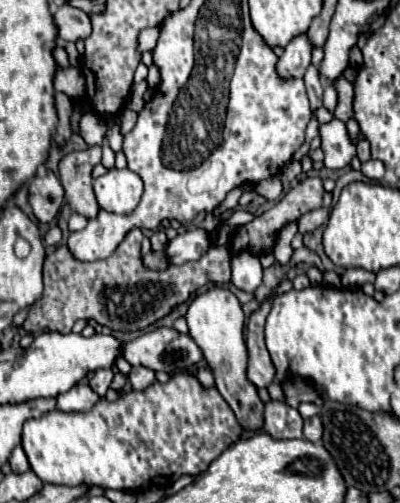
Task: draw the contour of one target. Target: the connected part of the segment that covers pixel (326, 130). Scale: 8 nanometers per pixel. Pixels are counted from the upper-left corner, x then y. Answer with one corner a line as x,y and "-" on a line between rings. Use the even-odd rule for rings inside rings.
333,118
327,124
319,124
321,150
325,154
323,164
333,170
345,168
355,156
355,144
347,132
347,124

